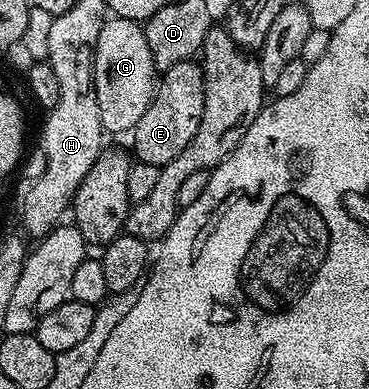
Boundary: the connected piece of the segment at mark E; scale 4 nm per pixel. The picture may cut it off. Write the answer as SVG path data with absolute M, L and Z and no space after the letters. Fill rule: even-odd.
M198 53L182 57L176 65L159 74L154 99L140 121L136 121L130 139L137 162L161 169L176 157L176 153L180 153L180 149L184 149L184 145L188 145L188 141L192 141L192 133L196 133L196 125L200 125L202 116L205 76L206 59Z

